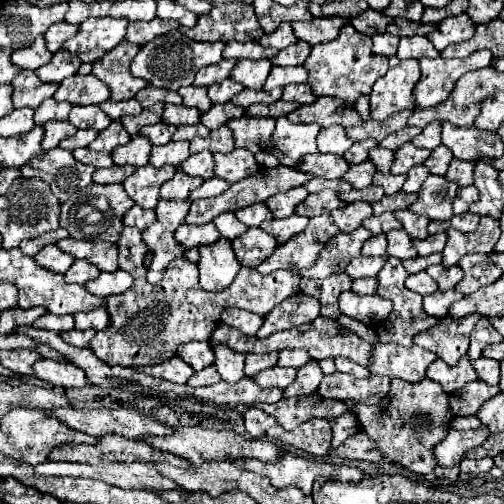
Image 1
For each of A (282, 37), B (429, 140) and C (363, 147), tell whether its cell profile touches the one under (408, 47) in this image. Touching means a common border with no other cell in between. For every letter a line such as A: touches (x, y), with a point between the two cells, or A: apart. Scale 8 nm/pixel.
A: apart
B: apart
C: apart

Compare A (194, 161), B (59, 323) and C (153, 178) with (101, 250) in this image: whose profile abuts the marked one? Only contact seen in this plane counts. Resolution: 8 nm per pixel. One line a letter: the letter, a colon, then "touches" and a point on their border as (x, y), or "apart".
A: apart
B: apart
C: apart

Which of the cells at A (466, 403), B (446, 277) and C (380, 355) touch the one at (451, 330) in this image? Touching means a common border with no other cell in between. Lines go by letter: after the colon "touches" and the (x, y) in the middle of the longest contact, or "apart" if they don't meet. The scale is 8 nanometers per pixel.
A: apart
B: apart
C: touches (427, 349)

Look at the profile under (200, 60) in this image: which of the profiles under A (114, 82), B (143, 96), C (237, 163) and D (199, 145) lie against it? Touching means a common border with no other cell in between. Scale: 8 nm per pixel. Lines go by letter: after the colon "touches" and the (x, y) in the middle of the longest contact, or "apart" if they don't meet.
A: touches (132, 72)
B: touches (161, 87)
C: apart
D: apart

